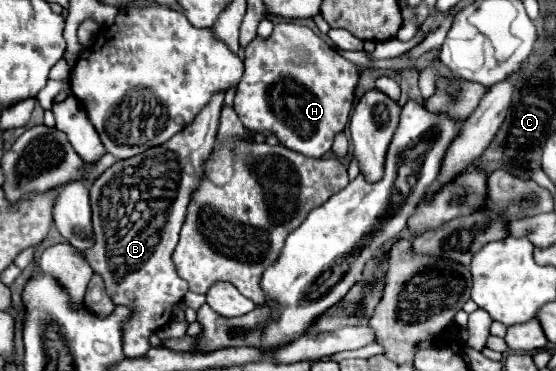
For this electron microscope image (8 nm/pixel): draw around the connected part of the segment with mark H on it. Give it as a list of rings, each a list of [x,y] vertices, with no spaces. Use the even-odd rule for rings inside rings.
[[[278,22],[274,24],[274,30],[268,38],[256,36],[244,50],[244,64],[246,72],[236,88],[234,96],[234,110],[242,124],[254,132],[268,134],[272,132],[278,136],[280,144],[284,144],[290,150],[296,150],[310,158],[320,158],[332,148],[334,134],[342,132],[354,100],[354,88],[358,82],[358,72],[366,68],[404,70],[407,67],[406,57],[401,56],[376,60],[369,66],[356,66],[342,58],[330,44],[326,44],[320,36],[316,36],[308,26],[300,26],[296,22]]]

